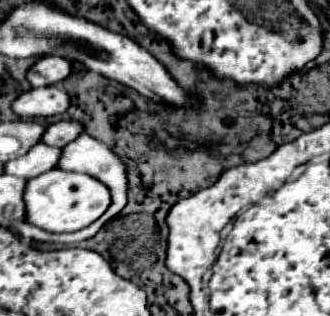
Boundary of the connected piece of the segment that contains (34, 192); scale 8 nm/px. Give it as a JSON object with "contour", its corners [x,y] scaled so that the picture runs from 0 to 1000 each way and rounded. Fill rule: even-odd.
{"contour":[[[152,535],[152,547],[133,547],[127,560],[103,560],[85,573],[73,636],[91,706],[158,737],[218,737],[248,718],[267,718],[297,687],[309,687],[333,655],[339,623],[333,598],[291,560],[230,541]]]}

